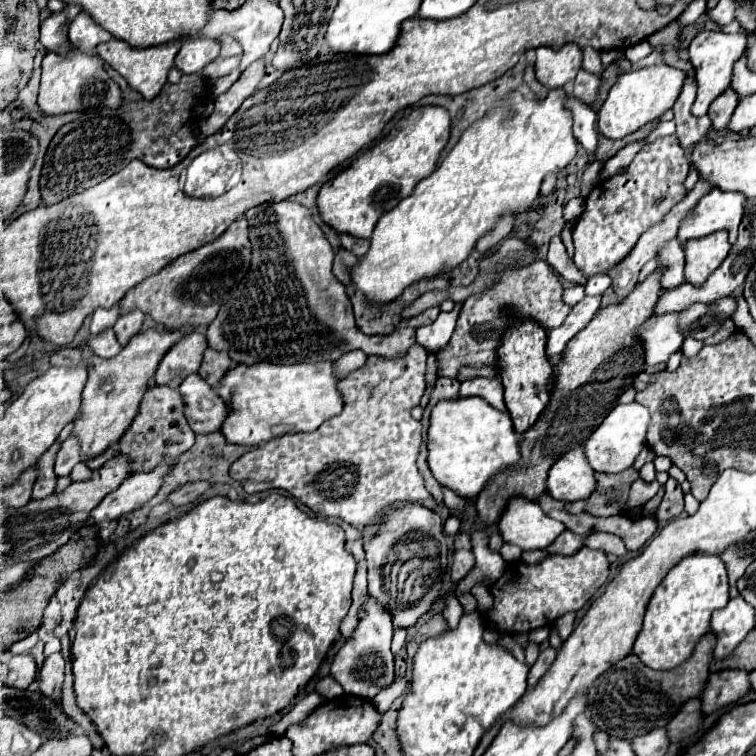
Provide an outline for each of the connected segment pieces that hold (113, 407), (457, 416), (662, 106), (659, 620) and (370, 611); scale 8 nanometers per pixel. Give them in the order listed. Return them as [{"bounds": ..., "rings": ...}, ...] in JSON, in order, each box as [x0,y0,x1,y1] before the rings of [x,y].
[{"bounds":[74,327,194,457],"rings":[[[180,327],[176,331],[154,331],[146,329],[138,333],[116,357],[102,359],[91,357],[88,364],[88,383],[82,393],[82,407],[80,417],[74,421],[74,433],[78,433],[82,445],[82,457],[94,457],[106,451],[112,443],[116,443],[124,431],[132,425],[134,417],[138,415],[140,401],[148,391],[154,373],[168,353],[168,349],[180,341],[184,335],[194,331],[192,327]]]},{"bounds":[426,397,518,497],"rings":[[[482,397],[438,401],[430,413],[426,445],[434,479],[462,497],[476,497],[498,469],[518,465],[518,435],[510,415],[494,409]]]},{"bounds":[598,63,686,139],"rings":[[[666,63],[650,65],[640,71],[630,71],[618,77],[614,87],[610,89],[602,109],[598,111],[598,131],[608,139],[622,139],[646,123],[658,119],[662,113],[672,109],[682,83],[686,79],[686,73],[674,67],[668,67]]]},{"bounds":[632,551,728,669],"rings":[[[698,551],[682,557],[682,561],[670,569],[670,573],[654,591],[646,609],[644,627],[634,643],[632,653],[638,655],[640,661],[650,669],[674,669],[686,661],[686,657],[690,657],[698,637],[708,633],[712,611],[722,609],[728,599],[728,575],[718,555],[706,555]]]},{"bounds":[330,597,394,697],"rings":[[[374,597],[364,603],[364,617],[358,621],[352,637],[340,647],[334,657],[330,675],[344,687],[346,693],[356,697],[374,697],[380,689],[390,687],[394,681],[394,655],[390,651],[392,643],[392,617],[384,605],[380,605]]]}]

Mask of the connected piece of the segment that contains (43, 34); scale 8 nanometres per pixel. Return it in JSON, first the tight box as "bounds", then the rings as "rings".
{"bounds":[40,3,80,53],"rings":[[[66,3],[62,11],[50,13],[42,23],[40,23],[40,43],[46,47],[46,51],[56,51],[56,53],[66,53],[68,45],[68,27],[70,21],[80,13],[78,3]]]}

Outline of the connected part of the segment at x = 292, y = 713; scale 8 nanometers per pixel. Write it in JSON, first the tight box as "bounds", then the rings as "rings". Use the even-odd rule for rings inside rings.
{"bounds":[270,693,324,737],"rings":[[[316,693],[306,695],[306,697],[304,697],[302,701],[298,701],[298,703],[296,703],[296,705],[294,705],[294,707],[292,707],[276,725],[270,727],[270,733],[276,735],[276,737],[282,737],[288,725],[298,723],[298,721],[304,721],[304,719],[306,719],[322,701],[324,701],[324,699],[322,699],[320,695],[316,695]]]}

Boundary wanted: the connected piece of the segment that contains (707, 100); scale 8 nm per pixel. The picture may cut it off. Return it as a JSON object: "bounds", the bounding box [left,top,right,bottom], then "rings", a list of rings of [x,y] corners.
{"bounds":[688,31,746,117],"rings":[[[700,31],[690,47],[688,47],[688,55],[690,55],[690,63],[696,69],[696,81],[698,81],[698,95],[696,101],[692,105],[692,113],[696,117],[706,115],[710,103],[726,89],[730,87],[730,79],[732,79],[732,65],[734,61],[744,53],[746,49],[746,35],[740,33],[720,33],[720,31]]]}

